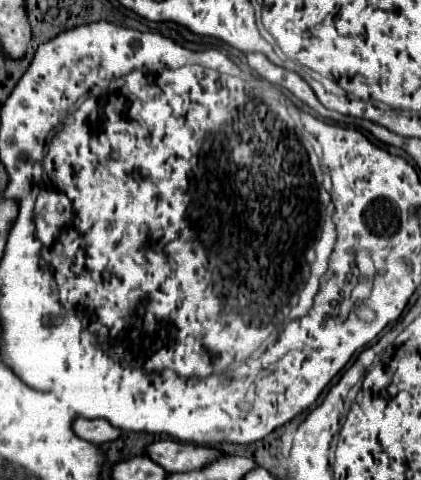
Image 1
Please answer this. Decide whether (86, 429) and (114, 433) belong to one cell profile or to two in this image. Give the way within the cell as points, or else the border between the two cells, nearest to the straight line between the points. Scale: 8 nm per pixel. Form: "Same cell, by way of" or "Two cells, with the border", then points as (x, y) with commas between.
Same cell, by way of (100, 434)

